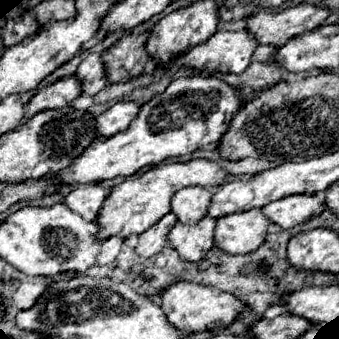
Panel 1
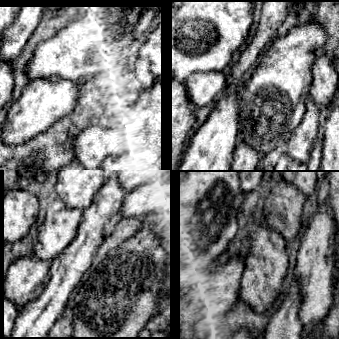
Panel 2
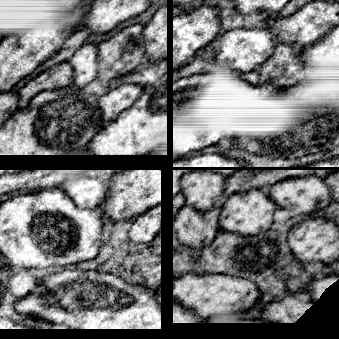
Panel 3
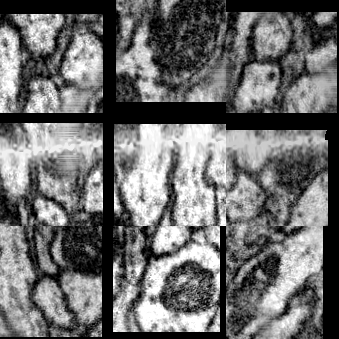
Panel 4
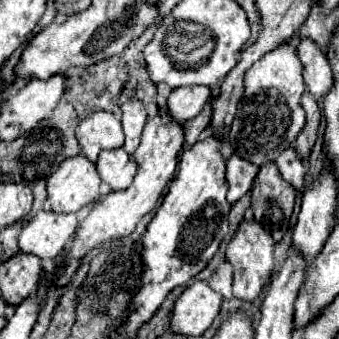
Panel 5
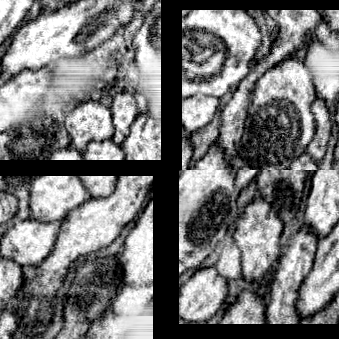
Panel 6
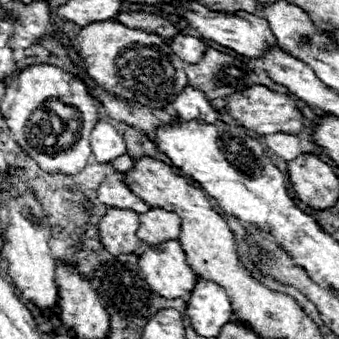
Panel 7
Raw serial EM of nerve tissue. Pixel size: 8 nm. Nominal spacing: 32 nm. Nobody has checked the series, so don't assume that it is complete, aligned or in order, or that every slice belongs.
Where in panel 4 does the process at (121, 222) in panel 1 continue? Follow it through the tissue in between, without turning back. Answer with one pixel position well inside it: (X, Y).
(194, 206)

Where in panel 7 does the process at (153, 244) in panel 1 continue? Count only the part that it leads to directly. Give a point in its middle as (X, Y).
(116, 194)

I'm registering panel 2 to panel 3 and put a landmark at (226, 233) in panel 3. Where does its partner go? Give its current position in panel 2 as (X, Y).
(67, 164)

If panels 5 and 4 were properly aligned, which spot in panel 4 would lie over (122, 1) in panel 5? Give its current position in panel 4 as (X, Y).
(256, 316)

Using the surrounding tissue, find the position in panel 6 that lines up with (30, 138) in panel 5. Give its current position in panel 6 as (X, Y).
(21, 128)

